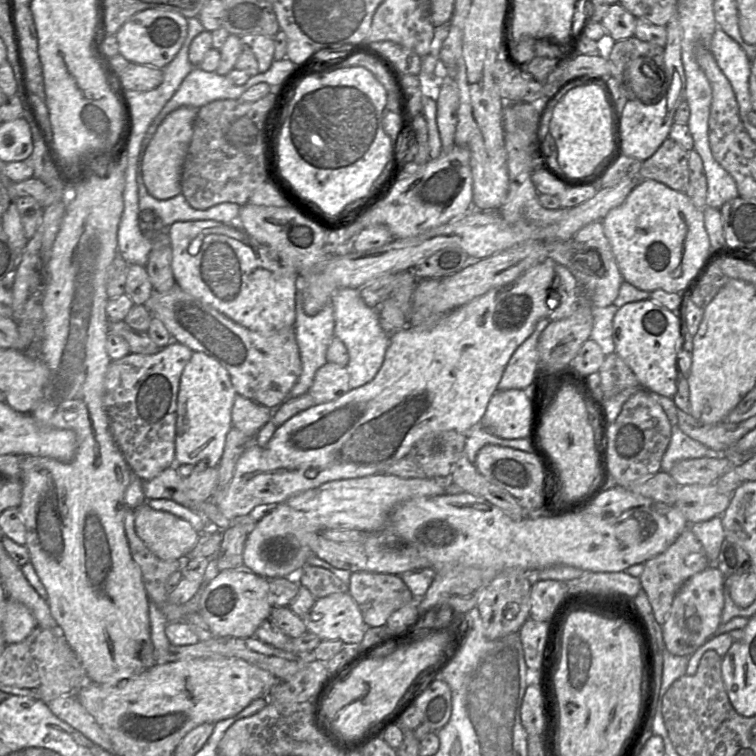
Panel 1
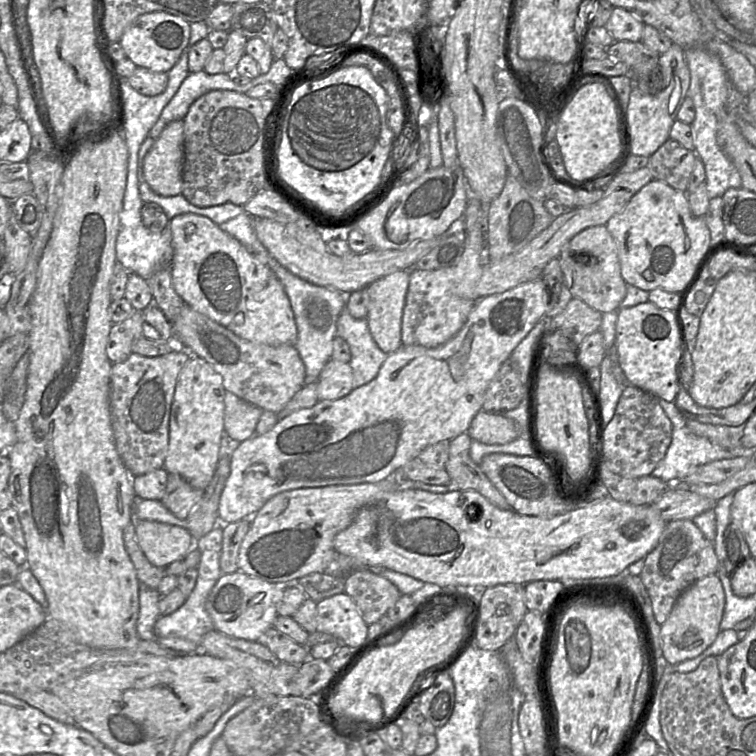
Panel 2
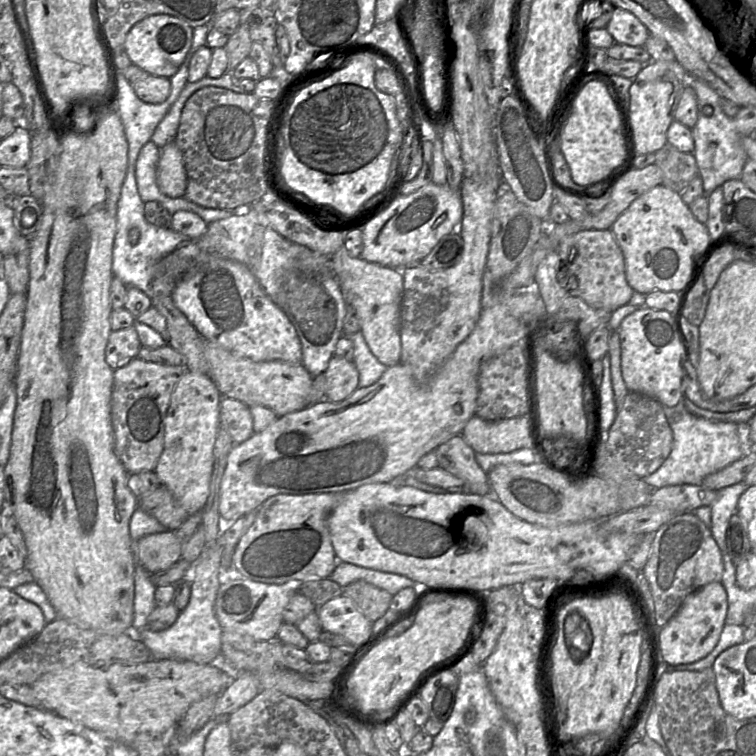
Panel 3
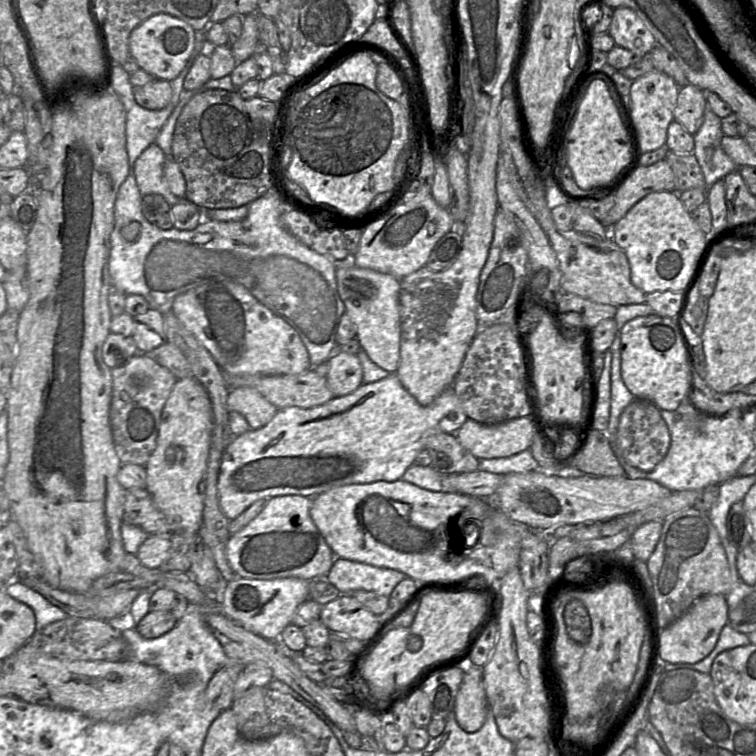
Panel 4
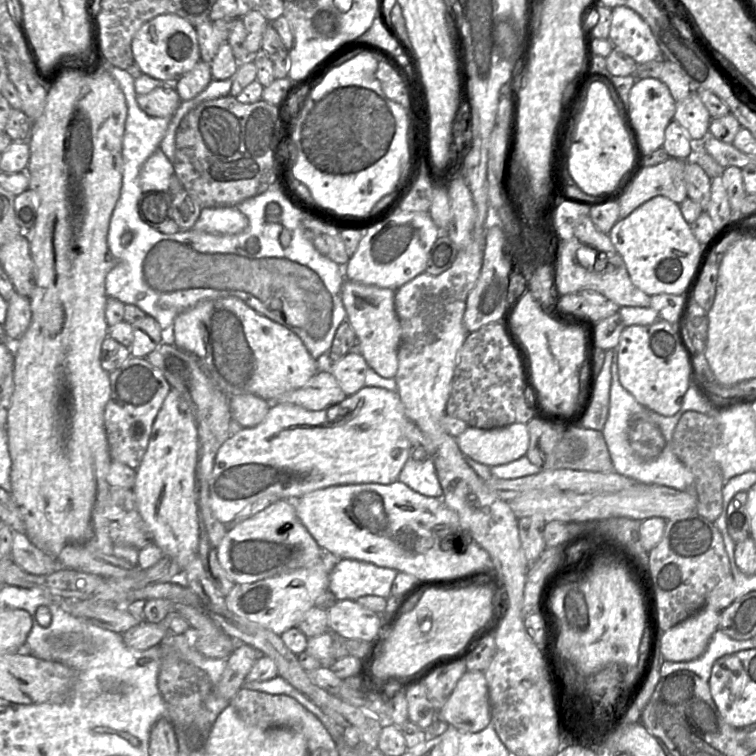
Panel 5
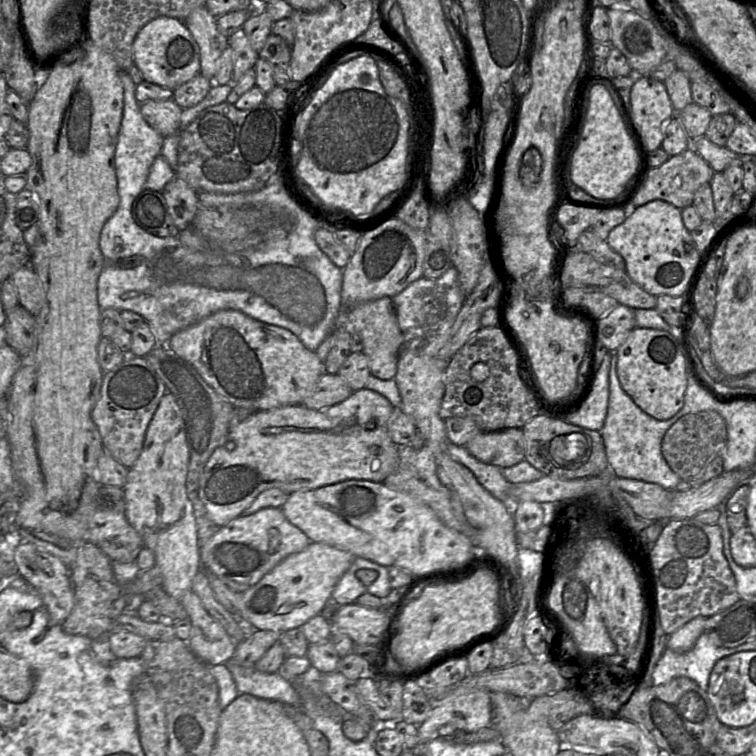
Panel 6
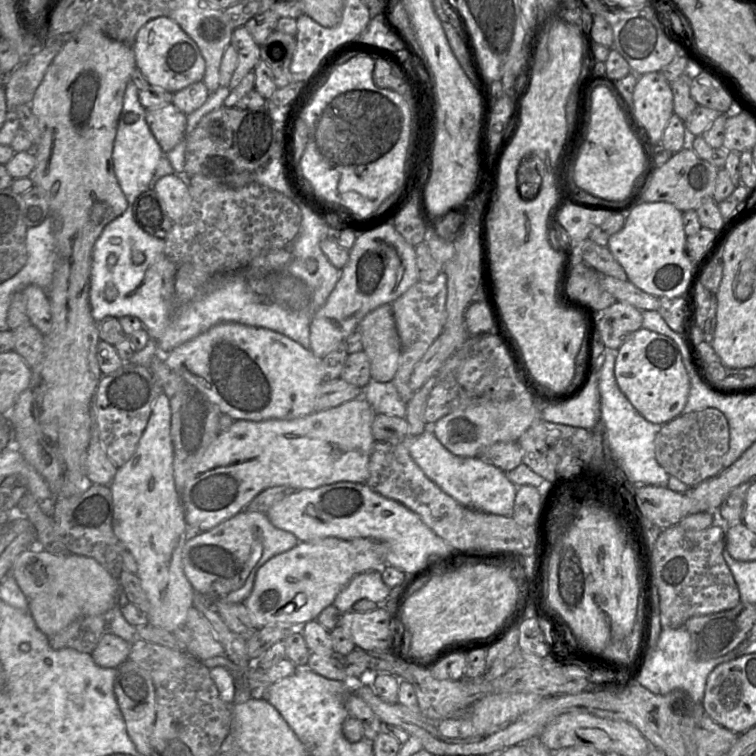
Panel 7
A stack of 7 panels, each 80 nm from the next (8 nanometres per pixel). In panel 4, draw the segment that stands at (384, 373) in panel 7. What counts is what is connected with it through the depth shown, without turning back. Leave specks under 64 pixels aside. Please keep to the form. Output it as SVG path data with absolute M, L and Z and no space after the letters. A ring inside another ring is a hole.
M351 262L337 264L336 279L338 294L356 326L361 348L376 365L395 374L400 364L400 280L389 274L356 267Z

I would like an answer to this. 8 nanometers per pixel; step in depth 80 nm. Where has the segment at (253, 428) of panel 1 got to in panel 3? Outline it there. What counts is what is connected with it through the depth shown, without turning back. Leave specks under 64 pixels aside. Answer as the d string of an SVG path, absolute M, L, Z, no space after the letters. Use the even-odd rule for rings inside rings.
M227 396L221 398L220 422L235 444L246 441L254 433L250 406Z

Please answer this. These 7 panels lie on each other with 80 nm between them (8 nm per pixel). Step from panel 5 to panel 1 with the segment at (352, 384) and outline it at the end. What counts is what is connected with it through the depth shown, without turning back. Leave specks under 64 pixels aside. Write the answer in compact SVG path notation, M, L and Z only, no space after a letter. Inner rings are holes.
M327 362L317 370L308 393L317 405L333 401L349 390L349 374L346 367Z

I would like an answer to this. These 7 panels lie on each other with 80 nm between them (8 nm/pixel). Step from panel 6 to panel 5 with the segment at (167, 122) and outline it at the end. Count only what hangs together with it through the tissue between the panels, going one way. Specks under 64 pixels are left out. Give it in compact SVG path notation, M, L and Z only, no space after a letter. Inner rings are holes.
M173 85L155 88L148 94L136 94L136 100L148 116L159 118L172 117L182 101Z

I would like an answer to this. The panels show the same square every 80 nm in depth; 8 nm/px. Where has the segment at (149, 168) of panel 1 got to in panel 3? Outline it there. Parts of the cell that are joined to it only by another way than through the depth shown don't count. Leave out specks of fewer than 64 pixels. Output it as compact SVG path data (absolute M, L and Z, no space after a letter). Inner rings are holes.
M174 140L160 149L156 182L161 193L170 198L179 198L185 195L187 175L182 153Z

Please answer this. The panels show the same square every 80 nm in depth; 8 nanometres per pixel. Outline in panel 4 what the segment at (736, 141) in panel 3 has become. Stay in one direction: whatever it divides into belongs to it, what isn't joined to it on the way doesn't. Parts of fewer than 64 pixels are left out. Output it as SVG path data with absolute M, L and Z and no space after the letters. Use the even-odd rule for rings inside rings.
M706 102L703 123L693 135L693 154L701 167L707 188L728 173L739 170L739 166L721 147L721 139L724 136L721 120Z

